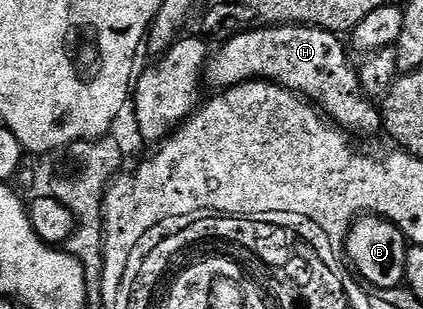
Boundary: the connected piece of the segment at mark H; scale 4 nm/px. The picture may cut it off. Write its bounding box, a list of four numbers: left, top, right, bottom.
[202,24,382,133]

